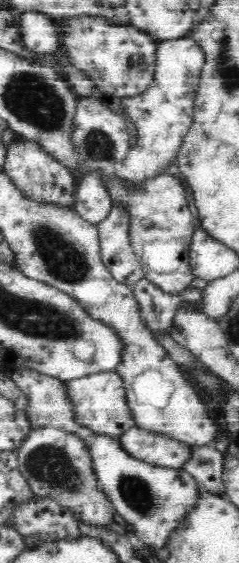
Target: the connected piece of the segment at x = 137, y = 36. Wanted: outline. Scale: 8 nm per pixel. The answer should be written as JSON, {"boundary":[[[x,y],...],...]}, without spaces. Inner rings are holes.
{"boundary":[[[79,17],[66,20],[63,32],[69,62],[84,70],[106,97],[132,97],[144,93],[154,81],[160,41],[145,31]]]}

